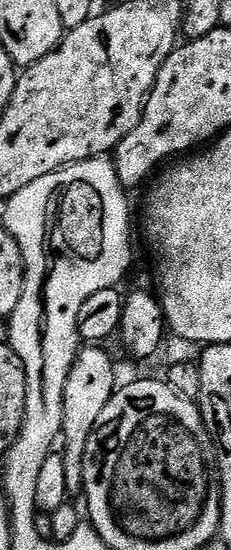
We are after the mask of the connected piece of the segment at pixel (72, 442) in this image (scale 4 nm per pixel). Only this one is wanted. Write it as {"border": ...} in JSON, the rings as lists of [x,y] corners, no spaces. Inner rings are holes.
{"border":[[[83,346],[75,355],[75,361],[69,372],[69,382],[65,384],[65,410],[63,411],[63,434],[61,437],[61,455],[65,462],[65,482],[68,493],[84,491],[83,463],[89,446],[91,431],[101,418],[101,410],[109,406],[109,398],[117,390],[115,384],[115,364],[103,346]]]}

